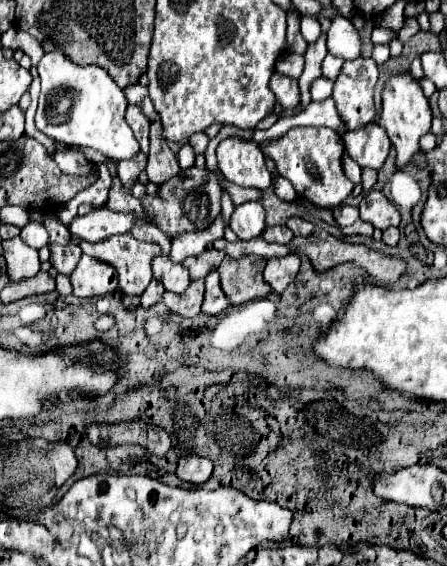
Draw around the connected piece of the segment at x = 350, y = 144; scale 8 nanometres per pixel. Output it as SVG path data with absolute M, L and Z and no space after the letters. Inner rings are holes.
M371 122L371 124L365 124L363 128L351 130L347 134L345 146L347 146L351 158L361 168L379 170L389 154L391 142L387 140L387 136L383 136L383 128L379 128L379 124L375 124L375 122Z

